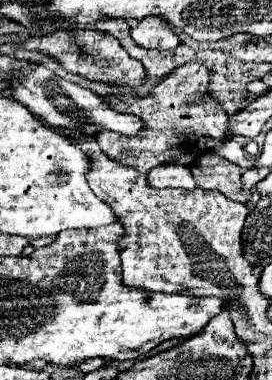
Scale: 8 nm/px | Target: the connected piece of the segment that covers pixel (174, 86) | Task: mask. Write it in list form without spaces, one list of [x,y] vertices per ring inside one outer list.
[[[191,62],[177,70],[173,70],[169,76],[165,76],[163,82],[159,82],[153,88],[153,94],[137,98],[137,96],[111,96],[105,98],[113,108],[121,108],[121,112],[133,112],[135,116],[141,116],[145,122],[145,128],[137,136],[121,136],[115,132],[101,132],[97,136],[97,142],[101,150],[121,164],[127,164],[135,168],[137,172],[147,174],[151,168],[169,164],[171,158],[179,156],[185,150],[191,150],[195,142],[201,136],[213,136],[223,138],[229,116],[217,106],[217,102],[207,94],[207,82],[209,82],[209,68]]]

